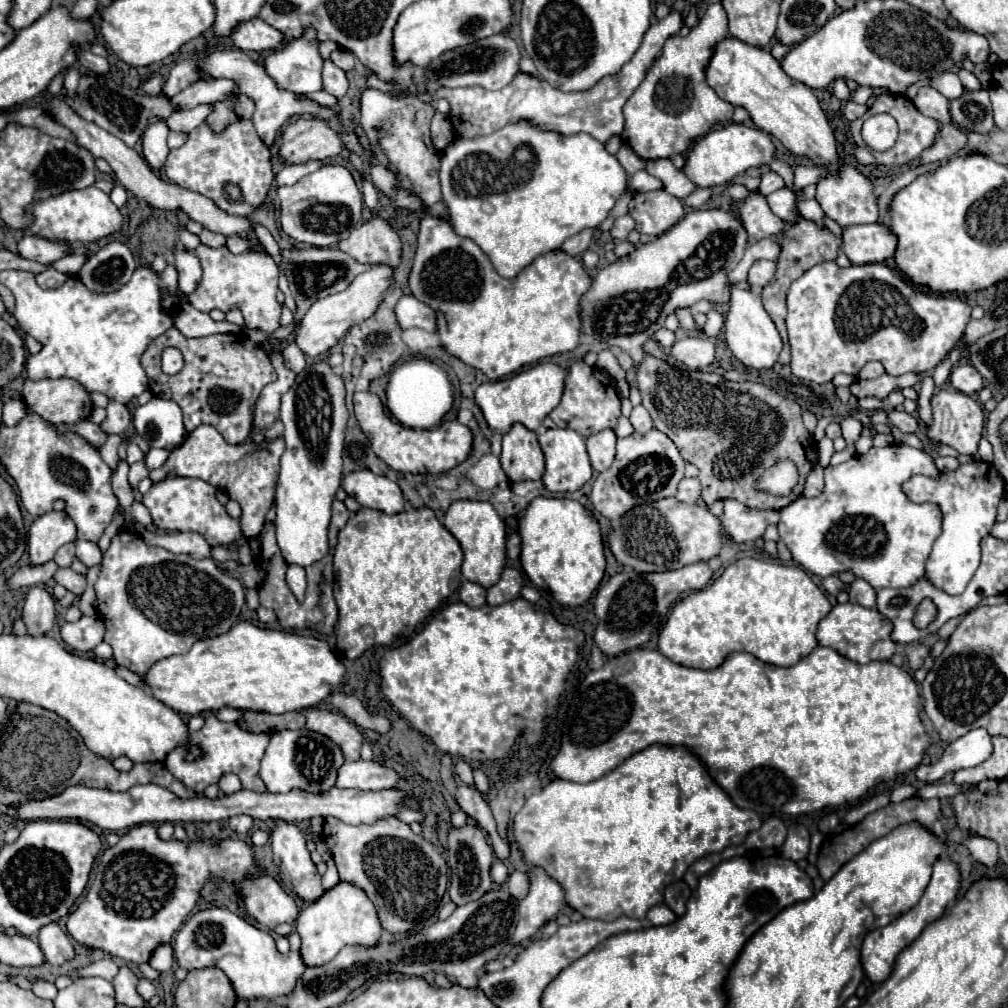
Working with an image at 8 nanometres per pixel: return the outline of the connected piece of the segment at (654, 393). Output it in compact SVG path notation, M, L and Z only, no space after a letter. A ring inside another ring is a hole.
M650 354L638 364L636 382L654 426L680 448L686 462L698 468L702 500L708 506L716 500L734 498L748 508L780 510L802 496L804 480L814 466L814 438L802 424L802 408L796 400L760 382L728 382L720 374L690 372ZM776 460L792 460L800 472L798 486L786 498L756 492L752 486L760 472Z

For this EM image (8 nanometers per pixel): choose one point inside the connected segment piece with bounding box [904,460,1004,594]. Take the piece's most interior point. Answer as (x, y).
(968, 497)

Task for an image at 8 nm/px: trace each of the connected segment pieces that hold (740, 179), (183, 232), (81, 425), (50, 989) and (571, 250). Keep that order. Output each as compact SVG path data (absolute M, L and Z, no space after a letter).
M740 174L740 176L732 178L730 184L742 184L742 186L746 186L748 190L756 190L758 184L760 184L760 176L752 177L746 176L746 174Z
M180 228L180 242L184 244L186 250L194 250L198 244L200 244L200 238L192 232L188 232L186 228Z
M82 420L82 422L78 422L76 426L54 426L58 432L66 432L66 430L74 430L74 432L78 432L80 436L84 436L92 446L96 446L96 448L100 448L104 442L106 442L106 432L98 426L98 424L94 424L94 422L90 422L90 420Z
M34 980L32 982L32 992L36 994L36 996L40 996L40 998L48 998L48 1000L54 1000L56 998L56 986L54 986L54 982L48 982L48 980Z
M586 228L584 232L578 232L576 236L570 236L564 244L562 244L562 250L568 252L570 256L580 256L582 252L588 250L590 242L594 240L594 228Z

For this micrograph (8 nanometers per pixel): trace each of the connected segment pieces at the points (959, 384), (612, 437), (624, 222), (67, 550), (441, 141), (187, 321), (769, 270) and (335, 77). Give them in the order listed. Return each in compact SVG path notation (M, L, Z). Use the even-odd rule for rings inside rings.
M960 364L960 366L956 366L954 370L952 370L952 374L950 374L950 384L956 388L956 390L960 390L960 392L964 392L964 394L976 394L976 392L980 392L982 390L982 376L976 372L976 368L974 366L970 366L970 364Z
M602 430L586 440L588 444L588 456L590 464L596 472L604 472L610 468L614 460L614 446L616 446L616 434L614 430Z
M626 214L626 216L616 218L616 222L614 222L614 226L612 226L610 232L612 232L614 240L626 240L632 230L634 230L634 220Z
M64 544L64 546L56 552L56 556L54 556L54 562L56 562L60 568L70 566L72 560L74 560L74 544Z
M440 112L434 114L434 118L432 118L432 128L430 128L430 130L432 130L432 144L434 144L436 150L444 150L444 148L456 138L454 128L452 128L448 116L444 116L444 114L440 114Z
M182 302L174 326L186 336L186 338L202 338L212 334L238 334L242 328L228 324L228 322L214 322L206 312L200 312L192 308L192 304Z
M758 260L750 268L748 282L752 284L754 290L760 290L760 288L764 288L772 280L774 272L776 272L776 262L772 262L772 260Z
M324 60L324 68L322 68L322 82L324 82L324 90L336 98L344 96L348 90L348 80L346 80L346 72L340 70L332 60Z

